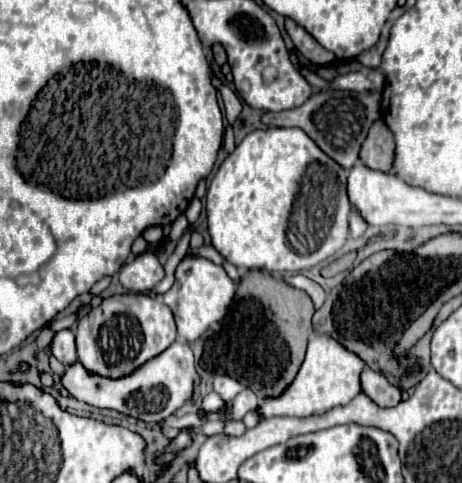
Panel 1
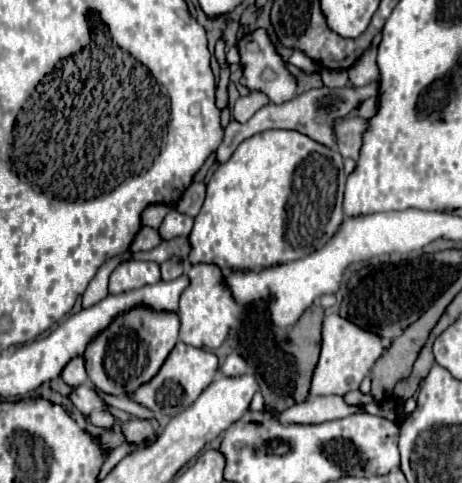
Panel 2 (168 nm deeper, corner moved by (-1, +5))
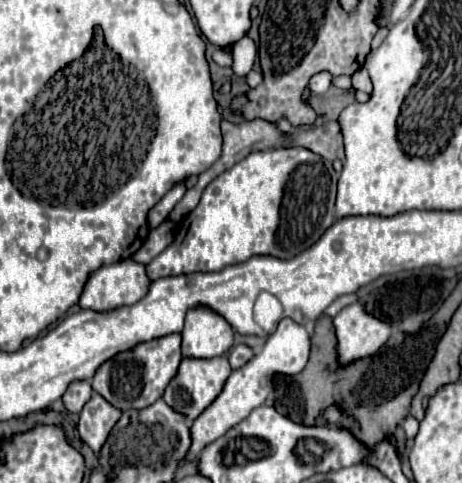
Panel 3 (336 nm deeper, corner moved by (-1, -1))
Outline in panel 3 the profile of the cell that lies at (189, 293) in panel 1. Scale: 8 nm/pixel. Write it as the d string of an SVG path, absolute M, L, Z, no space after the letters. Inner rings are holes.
M194 306L182 330L182 356L216 358L234 346L234 328L208 306Z

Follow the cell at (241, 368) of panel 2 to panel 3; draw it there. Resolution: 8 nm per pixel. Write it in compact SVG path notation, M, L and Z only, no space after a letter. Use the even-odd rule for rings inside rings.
M234 346L232 350L230 350L230 356L228 356L228 360L230 360L230 366L232 366L232 370L238 370L238 368L242 368L246 362L250 362L252 360L252 350L248 348L248 346Z

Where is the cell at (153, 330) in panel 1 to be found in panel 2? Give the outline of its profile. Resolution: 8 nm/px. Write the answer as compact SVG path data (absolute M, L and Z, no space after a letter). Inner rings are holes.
M134 308L118 316L102 334L86 348L86 372L92 384L112 396L130 396L140 384L146 384L160 372L164 360L178 342L178 316L174 312L154 312L150 308Z

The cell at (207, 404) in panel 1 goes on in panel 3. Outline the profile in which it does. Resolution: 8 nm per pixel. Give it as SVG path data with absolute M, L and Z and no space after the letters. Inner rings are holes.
M284 318L278 324L278 330L268 336L262 352L256 354L252 358L252 362L248 362L248 366L234 370L230 374L230 378L226 380L222 392L216 396L216 400L192 422L190 434L194 434L194 436L192 436L188 456L182 464L196 460L208 444L212 444L216 438L224 436L232 426L240 424L254 408L262 406L264 400L268 398L268 394L272 392L272 376L274 374L290 374L290 376L298 374L306 366L308 354L310 354L310 334L306 332L304 326L292 322L290 318Z

